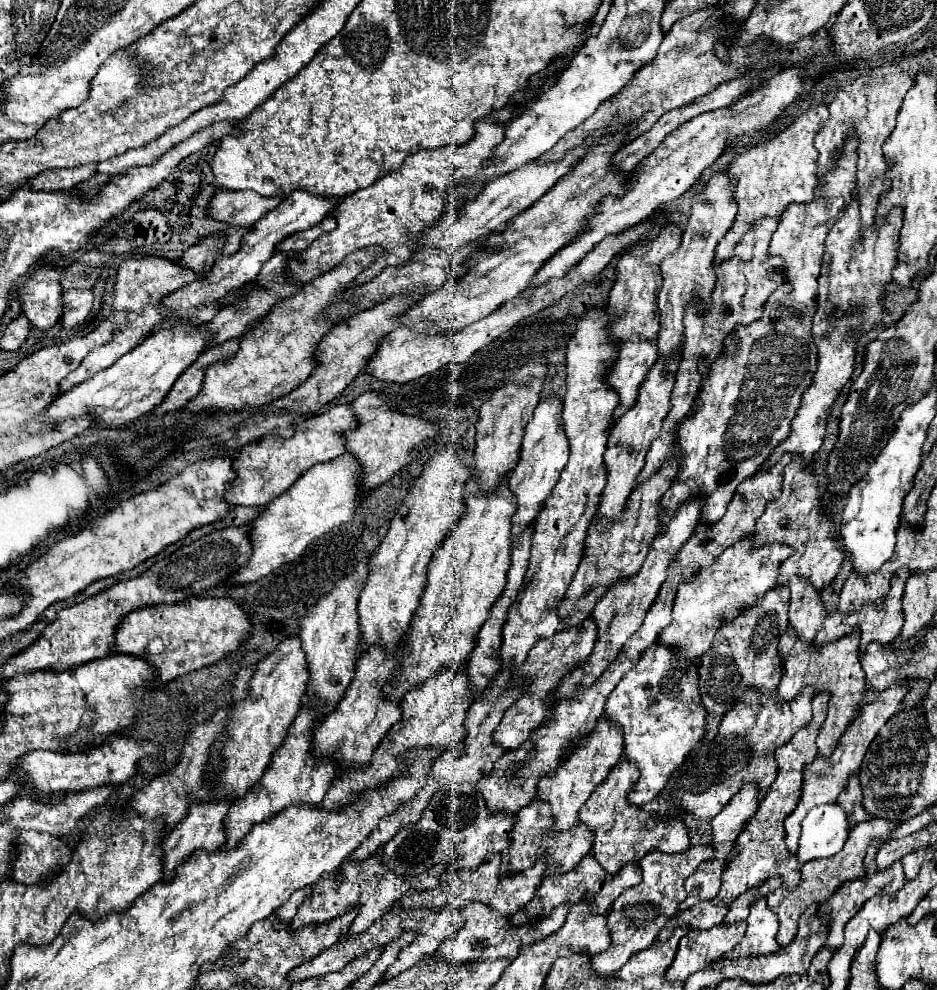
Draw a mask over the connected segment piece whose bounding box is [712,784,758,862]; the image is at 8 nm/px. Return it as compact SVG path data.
M748 784L720 810L720 814L714 816L712 820L714 862L724 862L730 856L736 836L740 834L742 826L752 818L756 808L758 808L758 790L752 784Z

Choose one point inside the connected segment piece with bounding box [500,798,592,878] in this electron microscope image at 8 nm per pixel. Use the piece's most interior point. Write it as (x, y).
(531, 840)

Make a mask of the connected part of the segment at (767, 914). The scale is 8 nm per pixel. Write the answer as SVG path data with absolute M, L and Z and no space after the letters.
M766 898L752 904L748 914L748 928L744 938L736 946L744 946L744 956L764 956L778 950L776 932L778 920L766 906Z

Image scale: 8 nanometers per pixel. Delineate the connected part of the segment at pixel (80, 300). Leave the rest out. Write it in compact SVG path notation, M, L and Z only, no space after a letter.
M68 290L64 292L62 302L64 302L62 326L76 328L90 314L92 304L94 304L94 292L92 290Z

